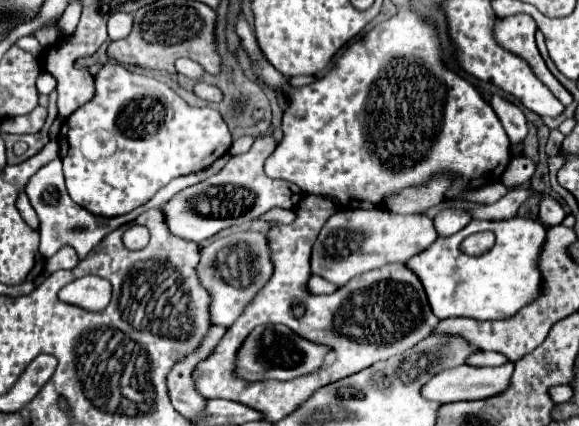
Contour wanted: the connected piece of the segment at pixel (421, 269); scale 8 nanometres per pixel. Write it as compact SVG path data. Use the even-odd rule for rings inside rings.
M528 219L512 221L472 221L452 237L434 241L428 249L414 255L406 267L420 279L430 307L438 319L468 317L468 319L506 319L514 315L522 305L528 305L540 291L540 273L536 269L536 257L544 241L544 227ZM478 231L492 231L496 245L480 255L470 257L460 251L460 243Z

